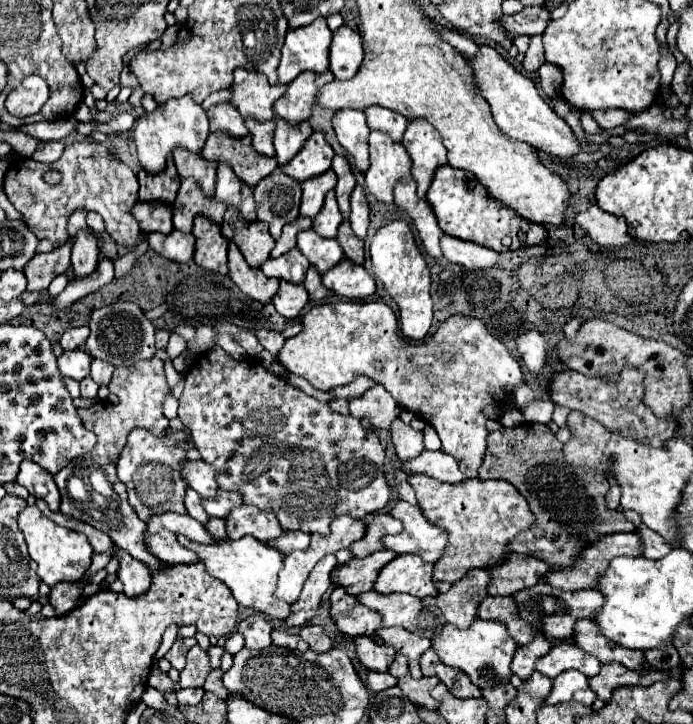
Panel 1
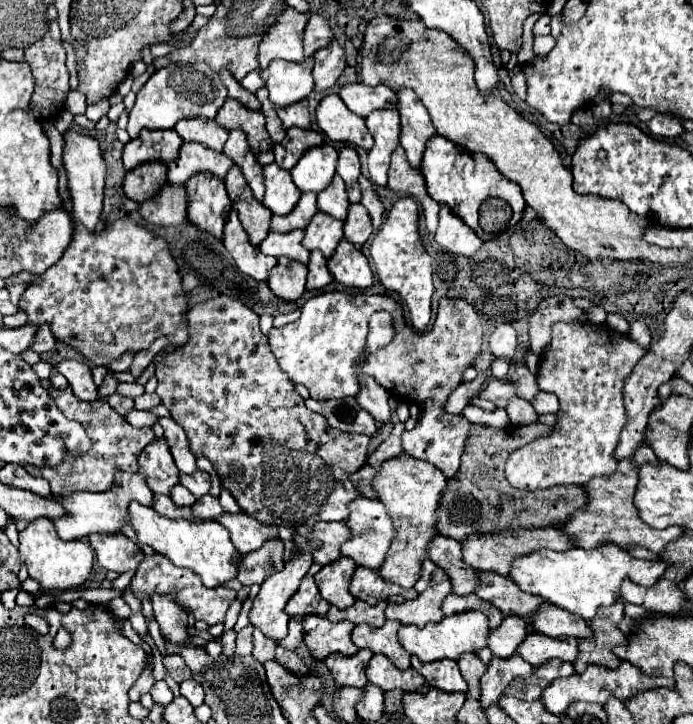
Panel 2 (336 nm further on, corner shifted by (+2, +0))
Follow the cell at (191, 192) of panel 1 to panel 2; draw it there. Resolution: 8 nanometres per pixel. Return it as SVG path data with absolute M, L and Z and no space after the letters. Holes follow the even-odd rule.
M184 143L178 153L178 161L168 165L168 183L184 187L190 177L198 173L212 173L220 179L234 167L234 163L224 153L210 153L204 145Z

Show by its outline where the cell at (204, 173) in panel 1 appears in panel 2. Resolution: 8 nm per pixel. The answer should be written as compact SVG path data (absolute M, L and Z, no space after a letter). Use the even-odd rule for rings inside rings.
M182 119L182 121L178 121L178 125L174 129L184 141L196 141L212 151L218 151L218 153L222 151L224 143L228 139L228 131L222 129L220 125L216 125L214 121Z

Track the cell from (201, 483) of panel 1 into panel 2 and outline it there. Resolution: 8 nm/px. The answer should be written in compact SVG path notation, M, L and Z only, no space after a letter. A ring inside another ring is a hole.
M160 419L158 421L164 429L164 439L168 441L170 445L170 451L172 451L172 457L176 461L176 467L182 471L182 473L188 473L192 475L194 469L196 469L196 457L194 453L190 451L190 445L188 445L188 437L184 433L184 429L174 421L174 419Z

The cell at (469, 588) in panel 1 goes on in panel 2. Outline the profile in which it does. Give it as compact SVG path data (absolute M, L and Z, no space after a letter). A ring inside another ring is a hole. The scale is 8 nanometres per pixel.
M436 569L432 575L432 581L424 593L420 593L414 601L404 603L388 603L386 617L398 619L400 623L414 623L418 627L424 627L428 623L438 623L442 613L442 601L452 593L450 579L444 569Z

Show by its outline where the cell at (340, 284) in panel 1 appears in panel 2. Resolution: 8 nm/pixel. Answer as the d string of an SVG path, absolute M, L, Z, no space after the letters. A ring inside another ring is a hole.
M342 241L342 245L338 245L332 261L328 261L328 271L334 281L344 287L368 289L374 281L368 259L348 241Z

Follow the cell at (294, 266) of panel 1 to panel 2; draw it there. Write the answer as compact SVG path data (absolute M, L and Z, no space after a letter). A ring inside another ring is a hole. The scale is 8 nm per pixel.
M298 229L298 233L268 233L268 237L262 241L260 251L270 257L288 257L294 261L300 261L302 265L308 265L310 251L302 247L304 231Z

